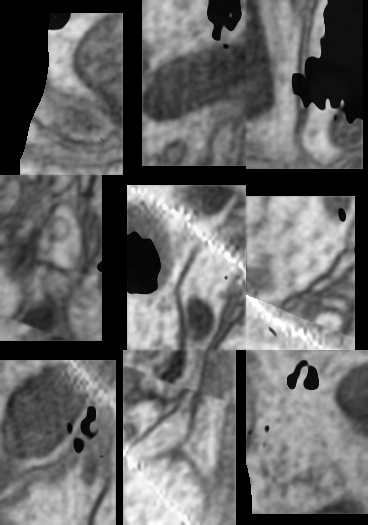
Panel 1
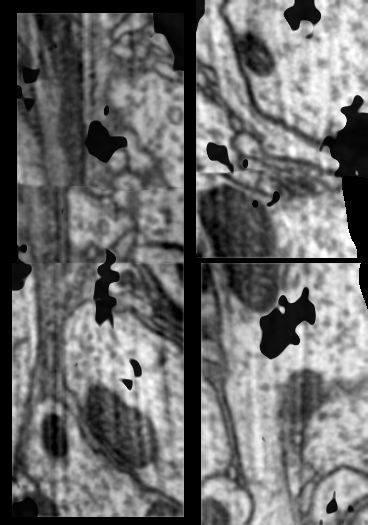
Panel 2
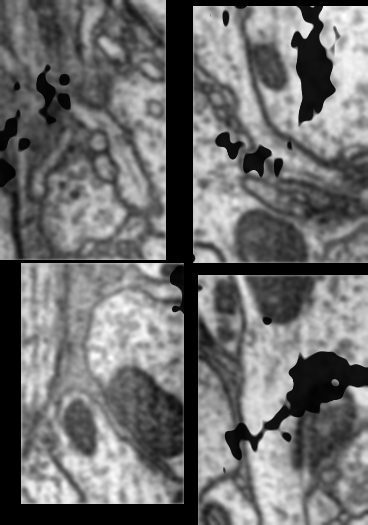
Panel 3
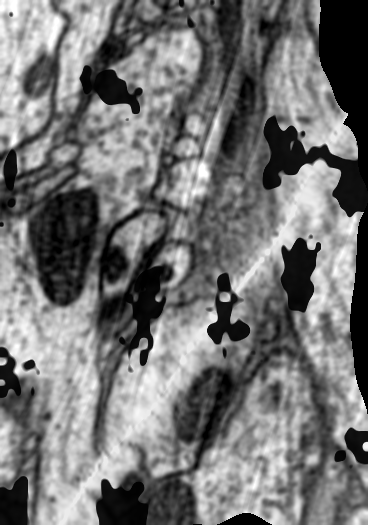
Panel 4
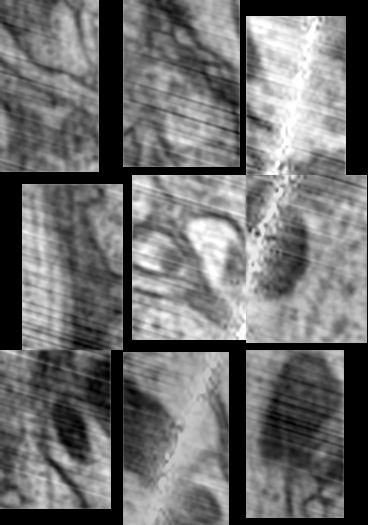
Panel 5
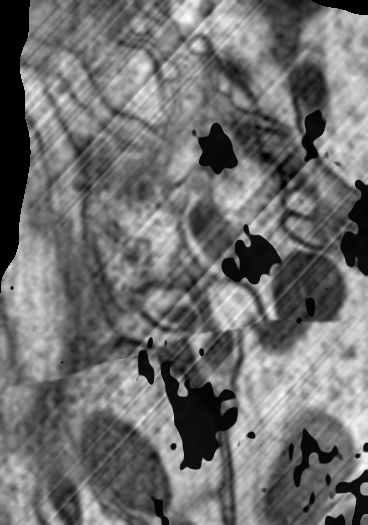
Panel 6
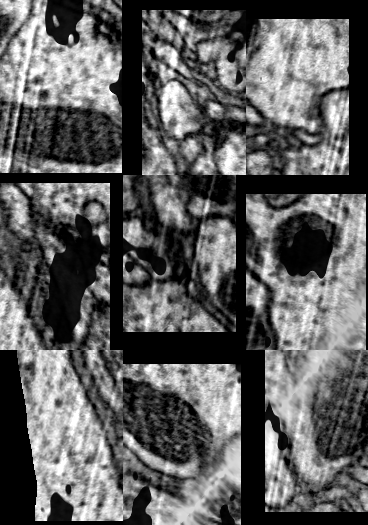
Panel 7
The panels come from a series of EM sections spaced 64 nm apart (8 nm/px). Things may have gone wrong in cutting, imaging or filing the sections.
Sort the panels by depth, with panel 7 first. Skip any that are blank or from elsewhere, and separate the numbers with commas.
7, 1, 6, 5, 3, 2, 4

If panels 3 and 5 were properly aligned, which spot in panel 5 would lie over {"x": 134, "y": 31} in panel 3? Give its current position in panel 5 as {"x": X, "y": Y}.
{"x": 153, "y": 12}

